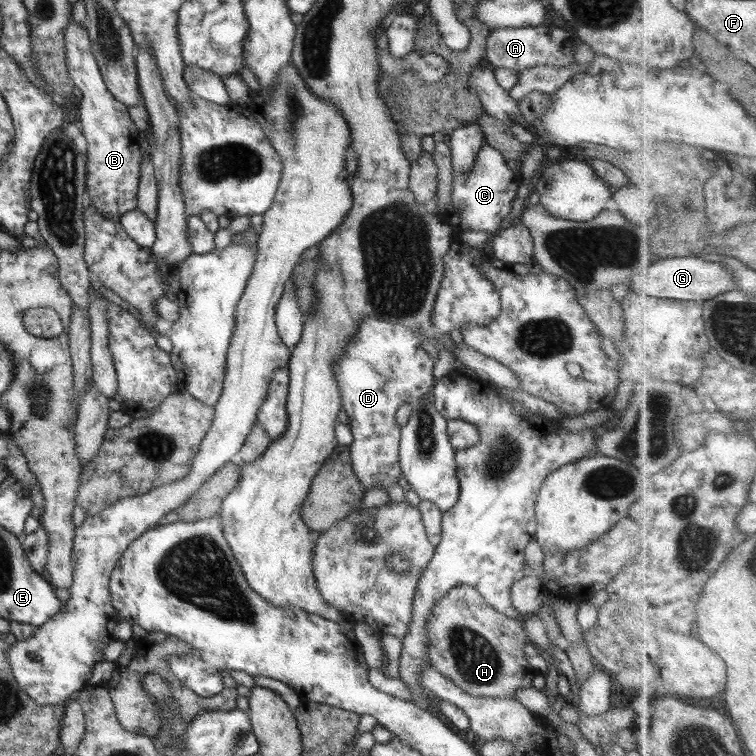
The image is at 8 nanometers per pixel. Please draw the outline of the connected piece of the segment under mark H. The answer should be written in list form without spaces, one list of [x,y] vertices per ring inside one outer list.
[[[468,585],[456,586],[436,601],[426,619],[426,634],[426,650],[430,663],[464,692],[486,698],[514,699],[518,690],[532,687],[532,678],[537,672],[530,666],[524,654],[528,640],[521,619],[510,618],[492,608],[476,588]]]

